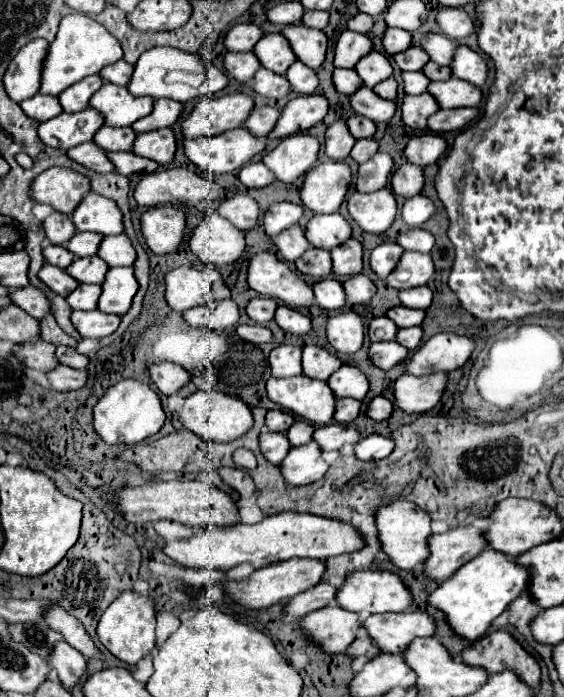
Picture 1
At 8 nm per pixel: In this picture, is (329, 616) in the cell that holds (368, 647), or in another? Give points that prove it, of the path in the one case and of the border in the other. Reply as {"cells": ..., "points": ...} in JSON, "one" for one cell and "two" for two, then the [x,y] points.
{"cells":"two","points":[[347,652],[348,647],[357,639],[357,636],[359,636],[359,634],[363,631]]}

